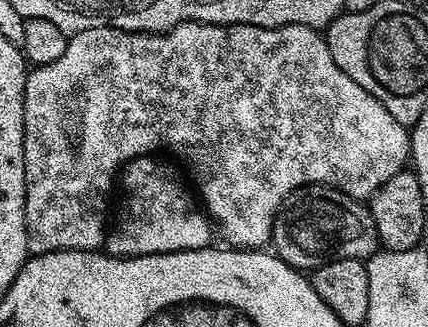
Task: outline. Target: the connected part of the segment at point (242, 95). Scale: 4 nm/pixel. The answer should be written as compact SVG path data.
M179 23L177 27L172 27L163 33L123 31L122 29L114 29L113 27L95 27L94 29L79 31L77 35L69 38L68 44L66 45L66 53L62 53L62 57L58 57L58 61L50 61L50 65L42 65L41 67L33 66L29 70L28 80L24 86L24 172L26 173L24 220L26 221L26 245L28 246L29 256L50 253L51 251L95 251L103 248L105 246L103 244L104 222L108 219L108 190L111 189L112 183L114 187L114 180L117 178L118 172L123 168L125 163L129 163L131 159L136 158L138 155L164 153L160 152L164 150L168 150L172 155L177 155L188 166L189 172L187 171L187 174L190 176L190 179L190 174L192 174L193 180L191 179L191 182L194 184L195 194L198 196L199 202L202 204L203 210L206 212L209 220L218 228L219 234L220 231L224 234L224 239L228 242L225 244L231 245L236 249L264 249L272 241L274 217L278 213L278 209L282 205L284 198L294 189L311 187L313 185L327 185L338 188L342 193L350 196L351 199L361 201L371 200L374 192L382 185L386 185L386 181L390 181L390 177L394 177L399 171L405 170L406 164L410 159L410 131L409 128L403 127L398 121L394 121L394 117L390 117L390 112L386 109L386 105L382 105L382 101L378 101L378 97L366 93L366 89L362 89L362 85L358 85L358 81L350 81L350 77L346 77L346 73L342 73L342 69L338 69L338 65L334 65L334 57L330 57L327 38L315 27L307 27L306 25L259 27L258 25L250 25L249 23Z

